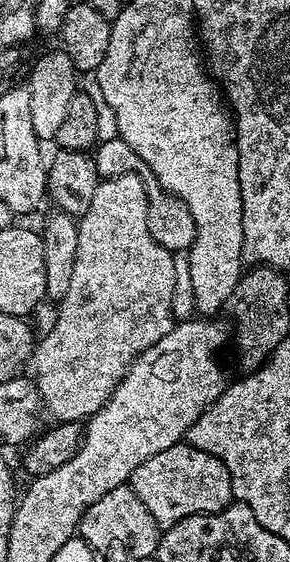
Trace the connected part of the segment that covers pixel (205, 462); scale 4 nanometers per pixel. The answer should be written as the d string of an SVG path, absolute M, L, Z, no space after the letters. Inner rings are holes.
M186 442L169 446L169 450L153 454L153 458L145 458L145 462L133 470L129 486L137 498L145 502L145 510L153 514L163 530L172 528L181 522L181 518L189 518L193 514L219 512L233 500L229 470L225 470L225 466L213 458L213 454L197 450Z

